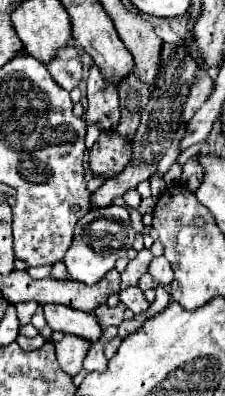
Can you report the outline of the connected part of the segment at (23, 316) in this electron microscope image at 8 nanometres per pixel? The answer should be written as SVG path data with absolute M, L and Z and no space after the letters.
M24 302L24 304L16 304L16 310L18 310L18 320L20 320L20 326L26 326L30 322L30 318L34 316L34 312L38 310L40 304L36 302Z

